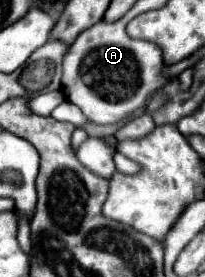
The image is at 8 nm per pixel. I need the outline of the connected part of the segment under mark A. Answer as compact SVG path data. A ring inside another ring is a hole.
M121 19L119 21L99 21L93 27L89 27L87 31L83 31L75 43L69 47L67 55L65 55L65 63L63 63L63 93L65 97L77 105L83 115L93 121L93 123L117 123L119 119L127 117L129 113L133 113L135 109L143 107L149 99L149 95L163 87L167 83L165 77L161 77L161 69L163 69L163 55L161 49L151 43L151 41L133 41L127 33L125 33L125 25Z

